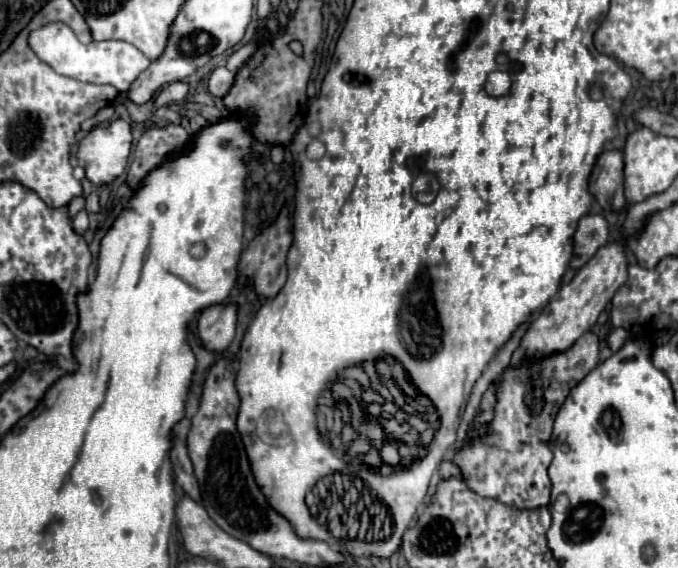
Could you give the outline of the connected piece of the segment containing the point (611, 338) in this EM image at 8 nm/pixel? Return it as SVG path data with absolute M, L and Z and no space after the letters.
M614 329L612 333L608 333L606 343L608 343L608 347L612 349L612 353L616 353L616 351L622 349L622 345L626 343L626 339L628 339L628 333L626 333L624 329Z

